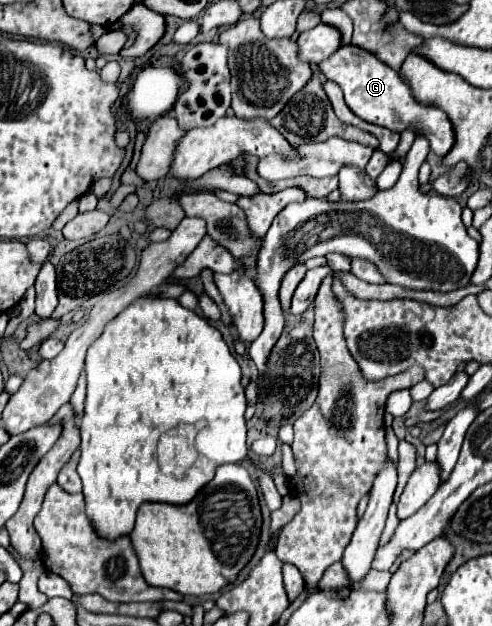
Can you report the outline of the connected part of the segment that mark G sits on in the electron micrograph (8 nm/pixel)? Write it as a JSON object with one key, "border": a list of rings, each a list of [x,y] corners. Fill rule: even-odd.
{"border":[[[348,44],[342,46],[334,54],[334,58],[328,58],[328,62],[320,62],[318,66],[328,80],[336,82],[342,88],[346,104],[362,120],[384,126],[398,134],[402,134],[406,128],[414,128],[416,136],[424,136],[430,142],[430,150],[440,158],[452,148],[452,124],[448,122],[448,116],[442,110],[420,106],[412,98],[408,86],[400,80],[398,72],[388,64],[380,62],[374,54]]]}

